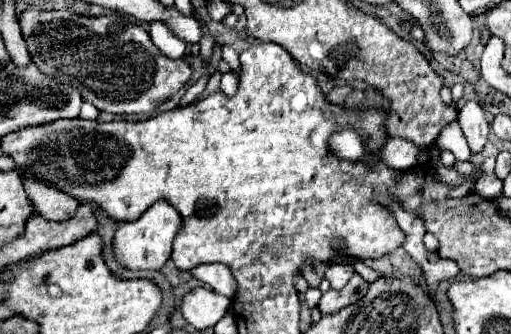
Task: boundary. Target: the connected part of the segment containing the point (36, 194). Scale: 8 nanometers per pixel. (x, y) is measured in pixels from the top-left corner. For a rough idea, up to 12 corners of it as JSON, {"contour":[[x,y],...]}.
{"contour":[[25,176],[35,212],[53,222],[71,220],[81,204],[51,184]]}

